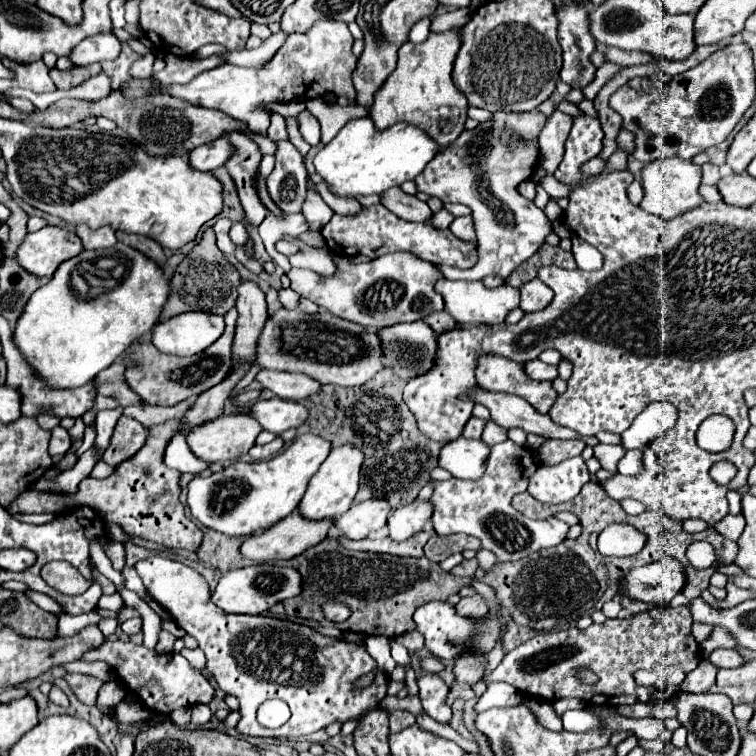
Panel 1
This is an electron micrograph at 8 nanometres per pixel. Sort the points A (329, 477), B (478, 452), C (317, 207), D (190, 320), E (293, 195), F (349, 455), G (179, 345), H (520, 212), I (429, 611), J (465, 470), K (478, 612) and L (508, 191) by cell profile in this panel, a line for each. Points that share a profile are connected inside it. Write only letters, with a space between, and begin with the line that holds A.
A F
B J
C
D G
E
H L
I
K

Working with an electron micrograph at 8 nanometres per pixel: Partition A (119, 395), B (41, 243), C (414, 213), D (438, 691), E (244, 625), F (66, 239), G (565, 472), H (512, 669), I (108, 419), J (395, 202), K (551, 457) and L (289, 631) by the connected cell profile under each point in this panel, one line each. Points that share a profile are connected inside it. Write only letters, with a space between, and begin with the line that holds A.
A
B F
C J
D
E L
G
H
I
K

